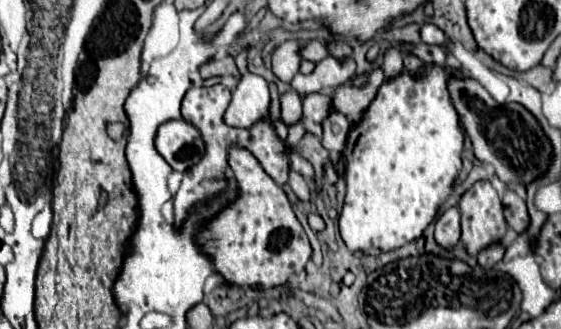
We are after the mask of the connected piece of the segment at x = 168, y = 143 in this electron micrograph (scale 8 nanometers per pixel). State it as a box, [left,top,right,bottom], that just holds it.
[155,119,205,171]

